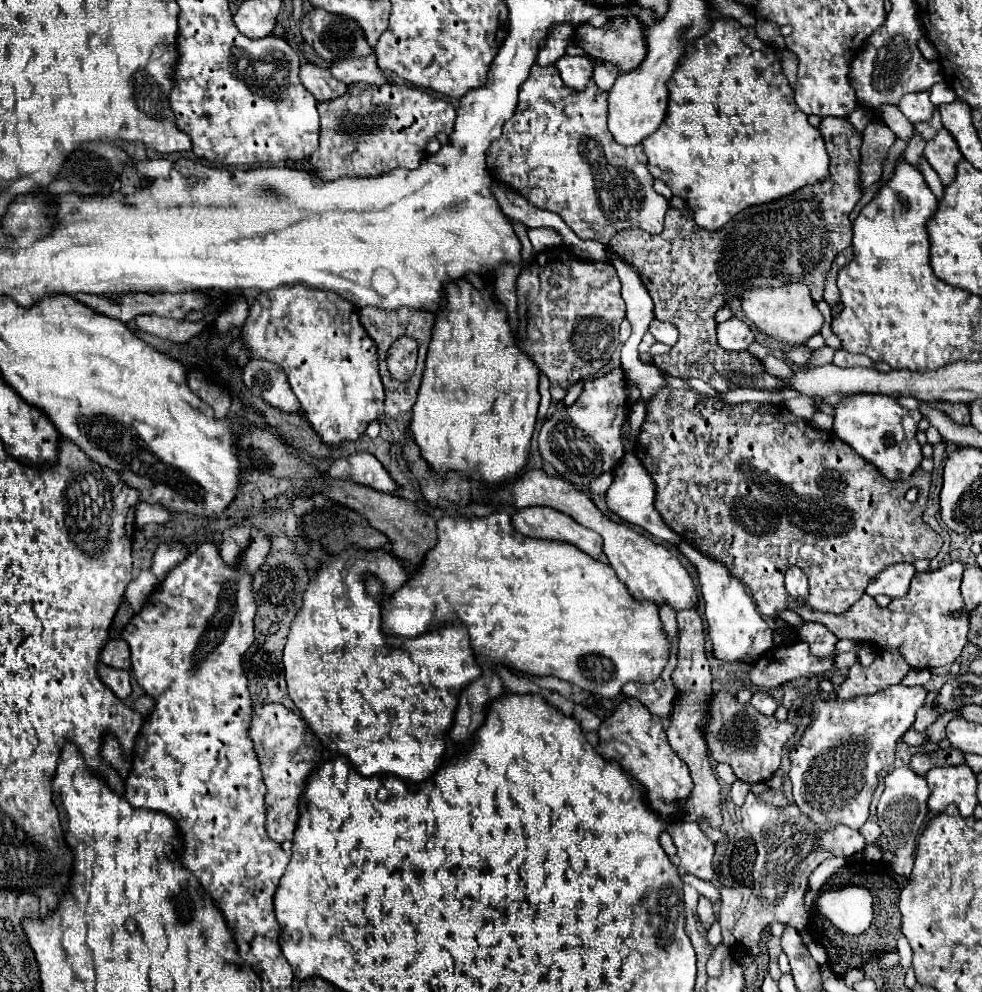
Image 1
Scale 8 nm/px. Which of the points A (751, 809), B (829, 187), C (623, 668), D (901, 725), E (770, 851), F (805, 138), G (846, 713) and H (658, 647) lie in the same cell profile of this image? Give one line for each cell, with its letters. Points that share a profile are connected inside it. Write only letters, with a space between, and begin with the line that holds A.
A E
B
C H
D G
F

